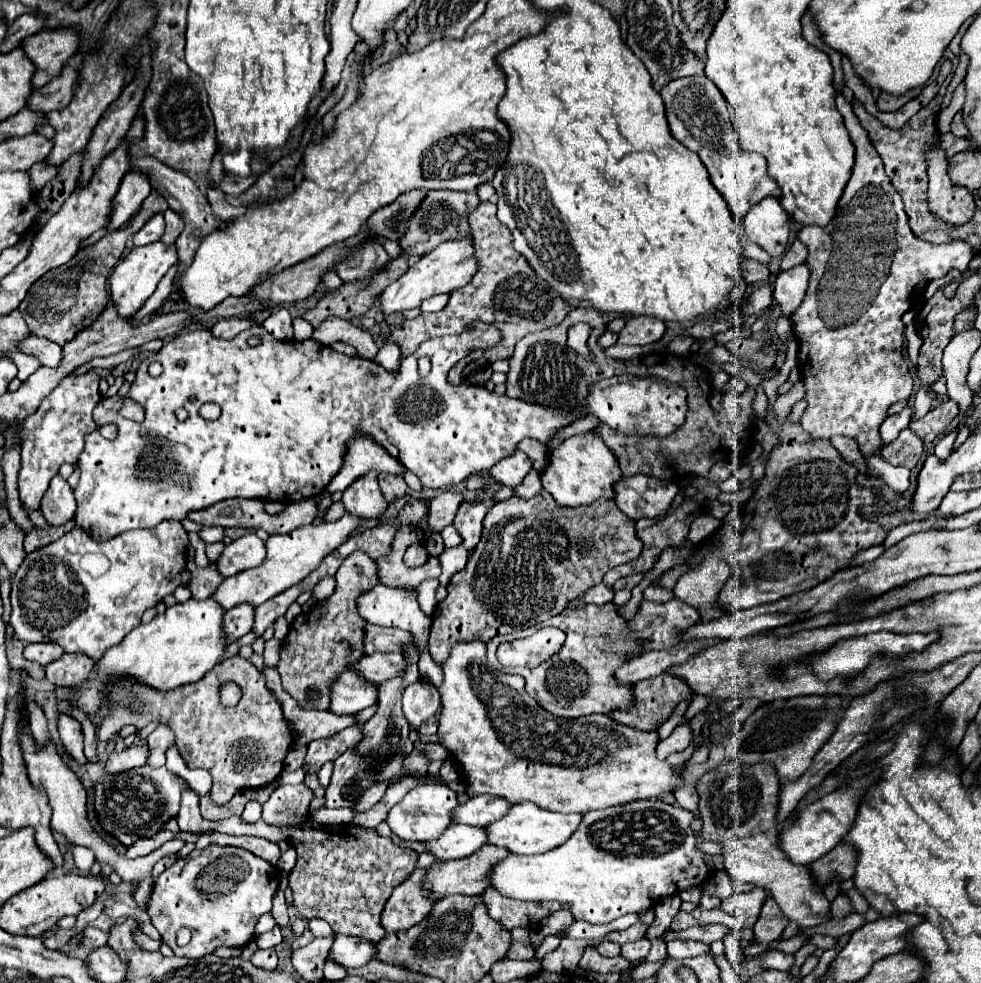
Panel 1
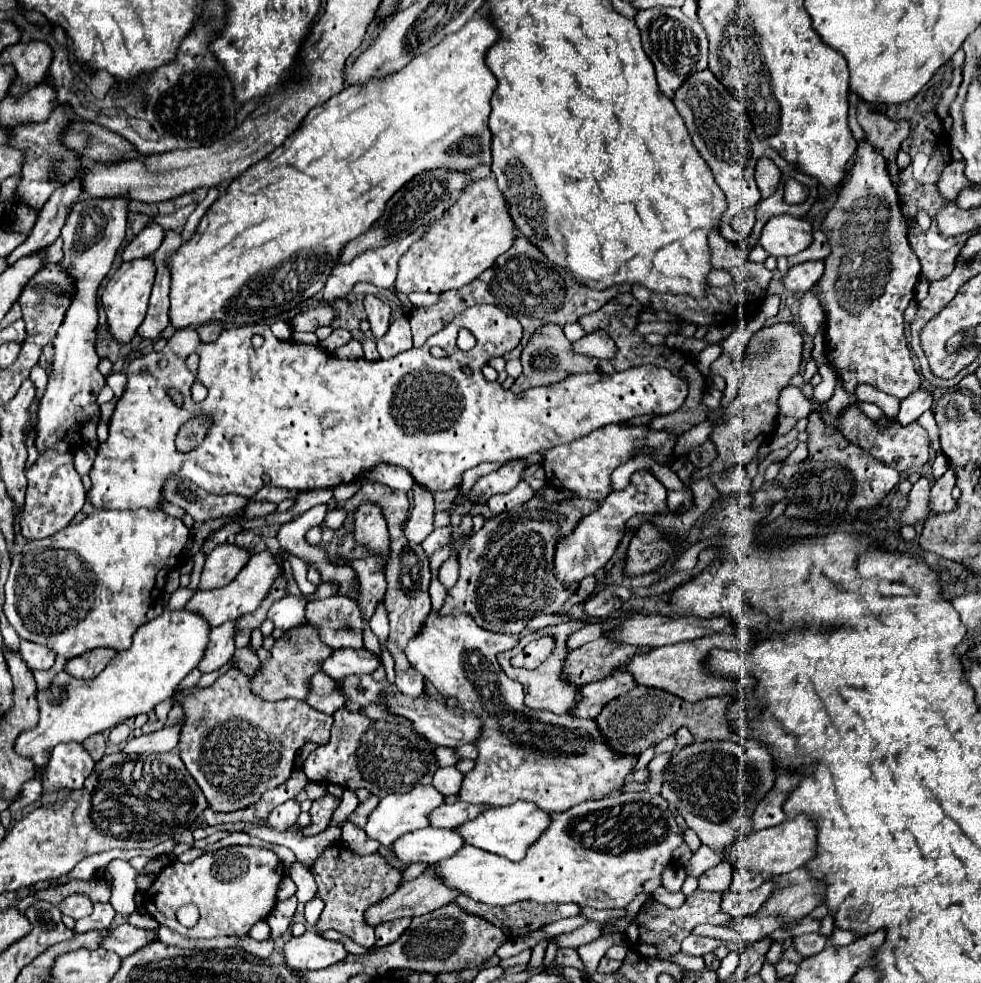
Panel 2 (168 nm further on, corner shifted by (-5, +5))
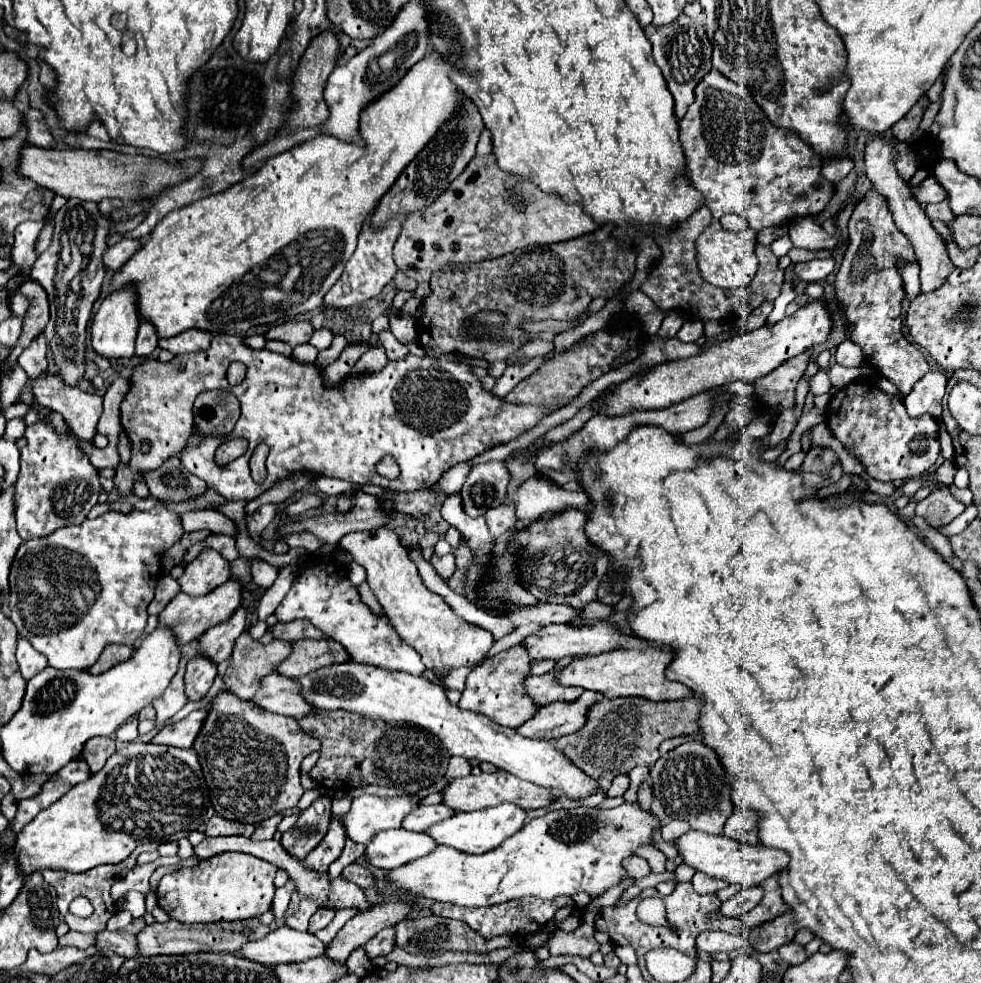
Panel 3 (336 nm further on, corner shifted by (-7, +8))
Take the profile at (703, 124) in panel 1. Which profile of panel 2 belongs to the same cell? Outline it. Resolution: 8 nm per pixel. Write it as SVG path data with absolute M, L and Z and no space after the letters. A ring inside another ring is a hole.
M703 70L699 74L693 74L691 78L687 78L687 82L683 82L683 86L675 92L675 98L673 98L673 104L677 108L677 112L681 114L681 118L685 120L685 126L693 138L693 146L697 148L697 152L701 154L701 158L707 162L707 166L711 168L713 172L713 178L715 182L719 184L719 188L723 190L725 198L727 198L727 210L723 212L723 218L721 218L721 226L719 226L719 232L725 240L733 242L735 246L739 246L739 250L743 254L749 254L751 248L759 242L761 238L761 230L763 226L769 222L769 218L777 216L777 214L791 214L795 218L801 218L803 214L807 214L811 210L811 206L815 204L815 200L819 198L819 186L817 186L817 180L799 172L797 166L789 164L787 162L787 180L789 178L795 178L797 182L805 184L811 188L811 196L807 202L803 204L797 204L797 206L791 206L791 204L785 204L783 202L783 184L785 184L785 160L771 148L767 146L765 142L759 142L755 130L753 130L753 124L743 108L743 104L711 74L711 70ZM759 158L769 158L775 162L775 166L781 170L781 182L775 190L775 194L771 194L769 198L761 198L759 190L757 190L757 184L755 184L755 166L757 166L757 160ZM749 208L755 208L755 216L757 216L757 222L755 222L755 228L753 228L753 234L747 238L747 240L741 240L737 236L737 232L731 228L731 220L743 212L743 210L749 210Z

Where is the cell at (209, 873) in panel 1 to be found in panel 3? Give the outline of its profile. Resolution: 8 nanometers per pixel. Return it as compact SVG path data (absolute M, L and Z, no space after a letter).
M219 853L209 859L201 859L195 867L183 867L171 875L165 875L157 887L157 903L159 907L179 923L217 923L217 921L241 921L259 917L271 909L271 901L275 895L273 879L277 867L269 861L247 853Z

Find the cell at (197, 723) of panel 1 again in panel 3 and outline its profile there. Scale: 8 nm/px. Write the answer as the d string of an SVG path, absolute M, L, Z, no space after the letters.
M223 689L211 703L193 751L199 755L215 813L243 823L261 823L297 805L305 791L299 783L299 765L309 753L321 751L321 743L317 737L301 731L297 719L273 715L253 701L237 699Z

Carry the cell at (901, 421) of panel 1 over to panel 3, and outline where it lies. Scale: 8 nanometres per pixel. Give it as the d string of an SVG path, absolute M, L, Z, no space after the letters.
M929 371L925 377L921 377L915 383L911 393L903 399L907 413L911 417L929 413L939 419L941 417L941 399L945 395L945 385L947 385L945 371Z

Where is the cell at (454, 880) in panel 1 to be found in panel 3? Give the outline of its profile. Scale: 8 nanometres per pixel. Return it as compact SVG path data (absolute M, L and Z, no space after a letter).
M389 899L385 903L373 905L367 911L357 913L353 919L349 919L337 937L327 945L327 957L345 963L349 953L361 945L365 945L377 931L397 925L399 921L407 919L413 905L403 899Z

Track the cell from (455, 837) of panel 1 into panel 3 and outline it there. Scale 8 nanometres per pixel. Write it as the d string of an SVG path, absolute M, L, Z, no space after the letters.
M389 829L375 835L375 839L365 849L365 855L375 867L395 869L413 859L429 855L429 851L435 851L437 847L439 845L433 843L433 839L429 839L425 833Z

